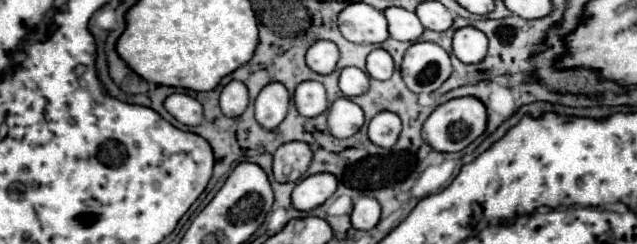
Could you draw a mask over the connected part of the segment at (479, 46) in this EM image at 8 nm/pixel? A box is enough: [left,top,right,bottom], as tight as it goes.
[454,27,488,65]

